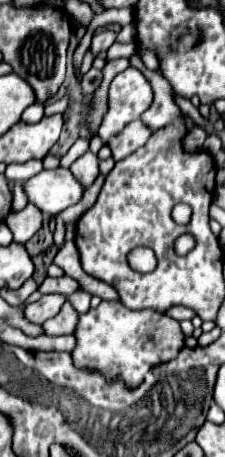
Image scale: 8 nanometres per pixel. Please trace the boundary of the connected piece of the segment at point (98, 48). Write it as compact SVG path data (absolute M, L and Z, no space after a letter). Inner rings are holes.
M113 31L97 33L97 35L93 37L93 45L91 45L93 57L97 57L101 51L105 51L105 47L111 47L113 43L115 43L115 33L113 33Z

